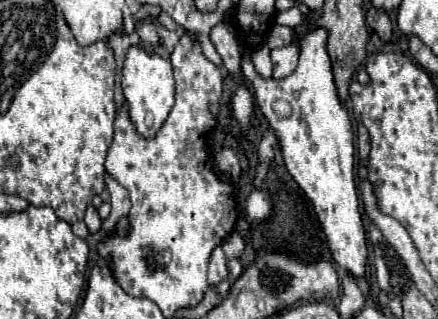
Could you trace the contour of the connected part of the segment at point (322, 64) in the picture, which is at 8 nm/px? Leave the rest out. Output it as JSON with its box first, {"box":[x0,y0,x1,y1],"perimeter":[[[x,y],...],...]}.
{"box":[241,26,367,278],"perimeter":[[[273,26],[265,38],[265,44],[275,48],[287,46],[293,40],[299,40],[301,54],[299,66],[291,76],[283,80],[261,78],[253,68],[251,56],[241,58],[241,70],[253,88],[261,114],[267,118],[267,122],[279,136],[287,172],[293,176],[293,180],[299,184],[299,188],[305,192],[305,196],[315,208],[333,260],[343,270],[349,270],[349,274],[353,274],[355,278],[363,278],[367,268],[367,244],[359,212],[359,195],[353,180],[355,142],[351,118],[339,102],[333,84],[331,62],[325,50],[327,30],[319,28],[297,38],[293,36],[293,28]]]}

